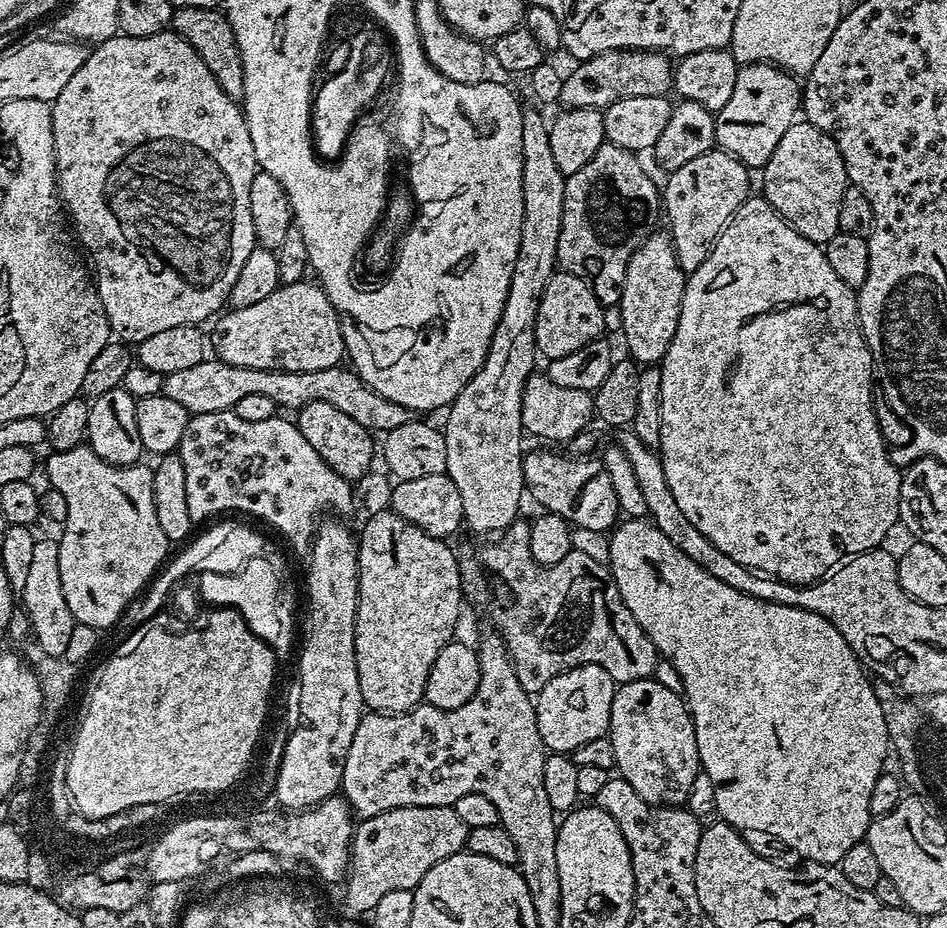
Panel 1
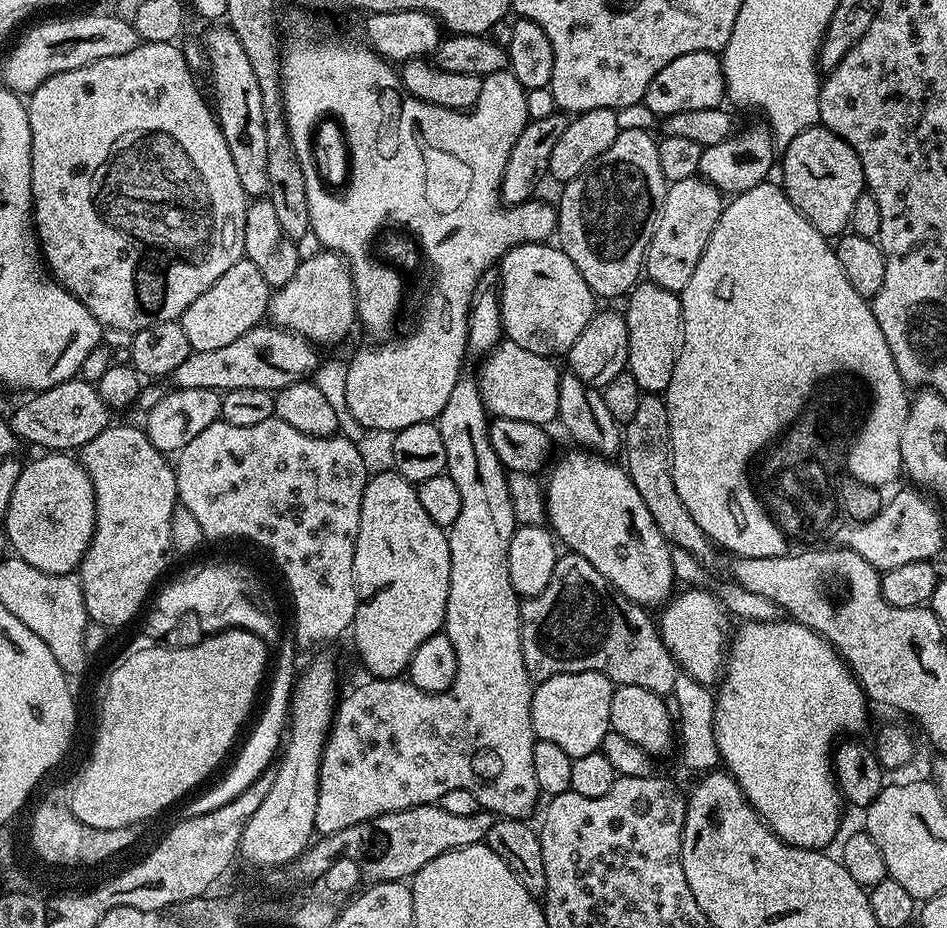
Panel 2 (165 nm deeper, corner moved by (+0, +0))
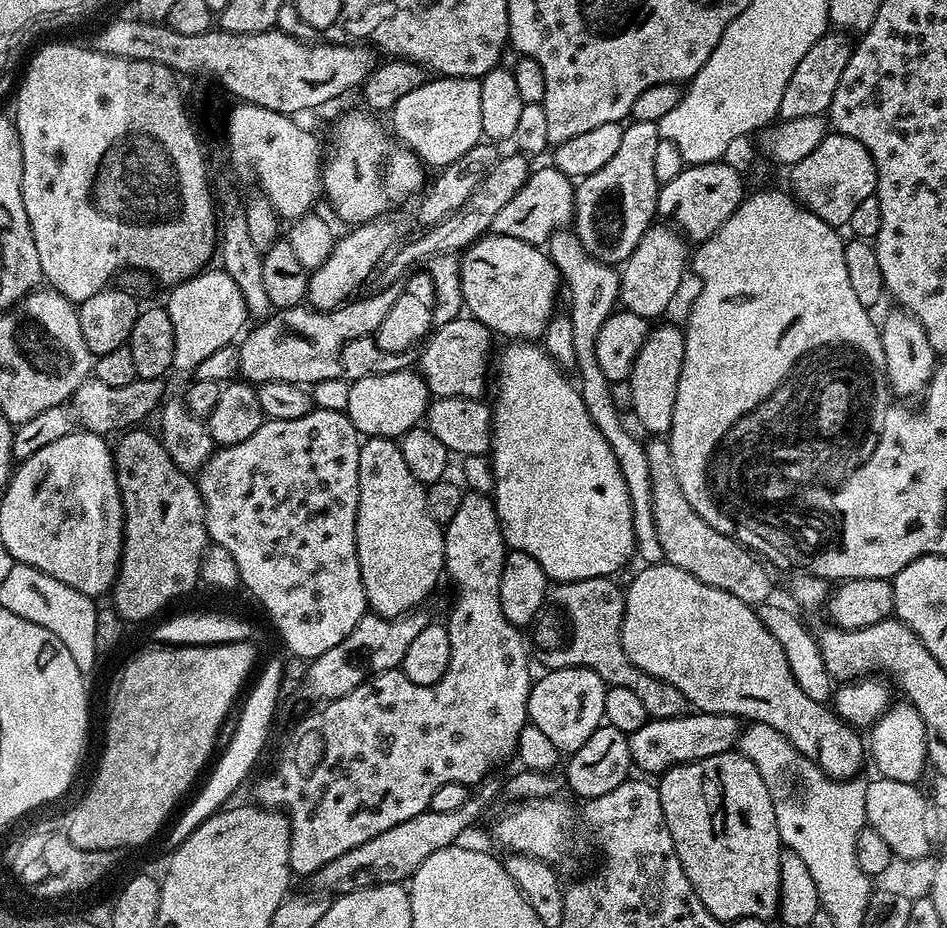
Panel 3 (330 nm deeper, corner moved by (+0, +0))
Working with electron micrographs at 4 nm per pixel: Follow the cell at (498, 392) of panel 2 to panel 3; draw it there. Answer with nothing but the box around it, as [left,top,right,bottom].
[418,314,493,399]

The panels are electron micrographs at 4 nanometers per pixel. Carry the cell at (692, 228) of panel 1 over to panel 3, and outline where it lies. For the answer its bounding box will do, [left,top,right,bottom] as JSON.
[619,222,690,322]

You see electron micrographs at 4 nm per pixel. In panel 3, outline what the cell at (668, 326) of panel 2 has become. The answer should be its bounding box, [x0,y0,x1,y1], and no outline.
[627,323,684,434]

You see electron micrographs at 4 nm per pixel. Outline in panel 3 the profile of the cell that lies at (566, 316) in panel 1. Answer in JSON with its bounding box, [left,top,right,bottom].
[459,234,562,342]

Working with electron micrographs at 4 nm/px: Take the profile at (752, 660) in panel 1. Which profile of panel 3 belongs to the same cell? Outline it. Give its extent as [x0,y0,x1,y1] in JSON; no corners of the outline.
[490,342,636,584]

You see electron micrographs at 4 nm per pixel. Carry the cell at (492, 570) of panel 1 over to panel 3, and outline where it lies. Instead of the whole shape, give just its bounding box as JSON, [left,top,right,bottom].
[530,576,690,720]

